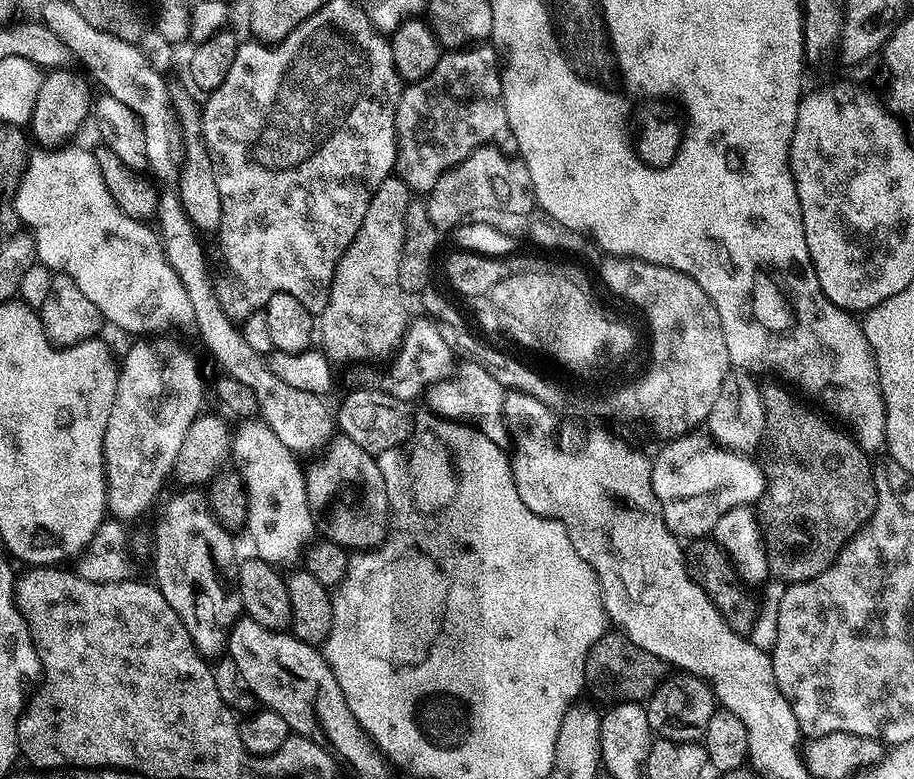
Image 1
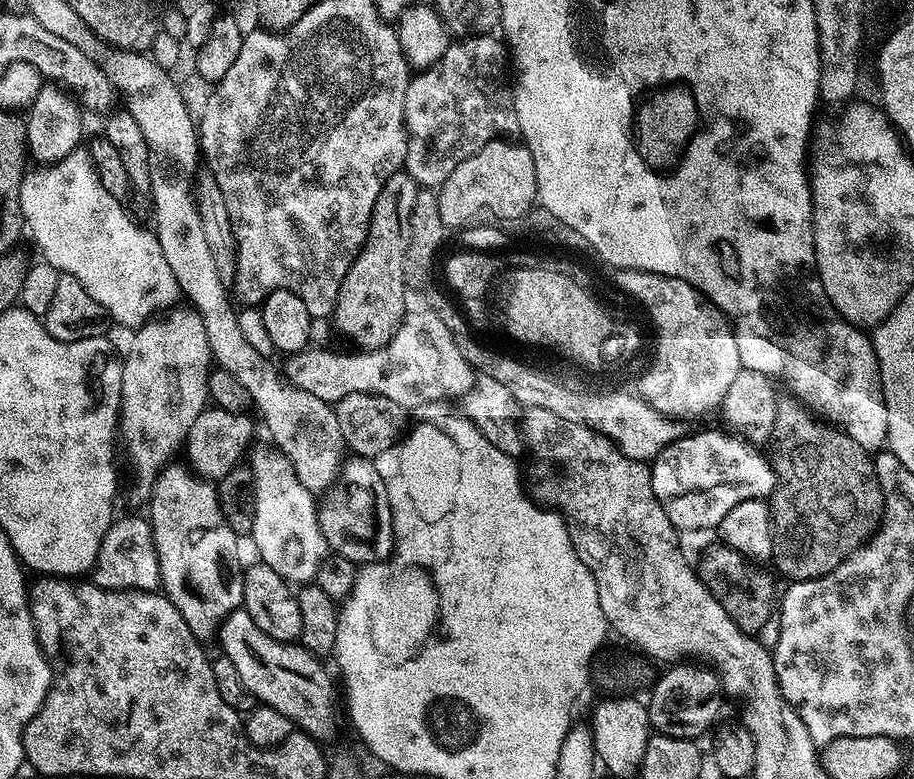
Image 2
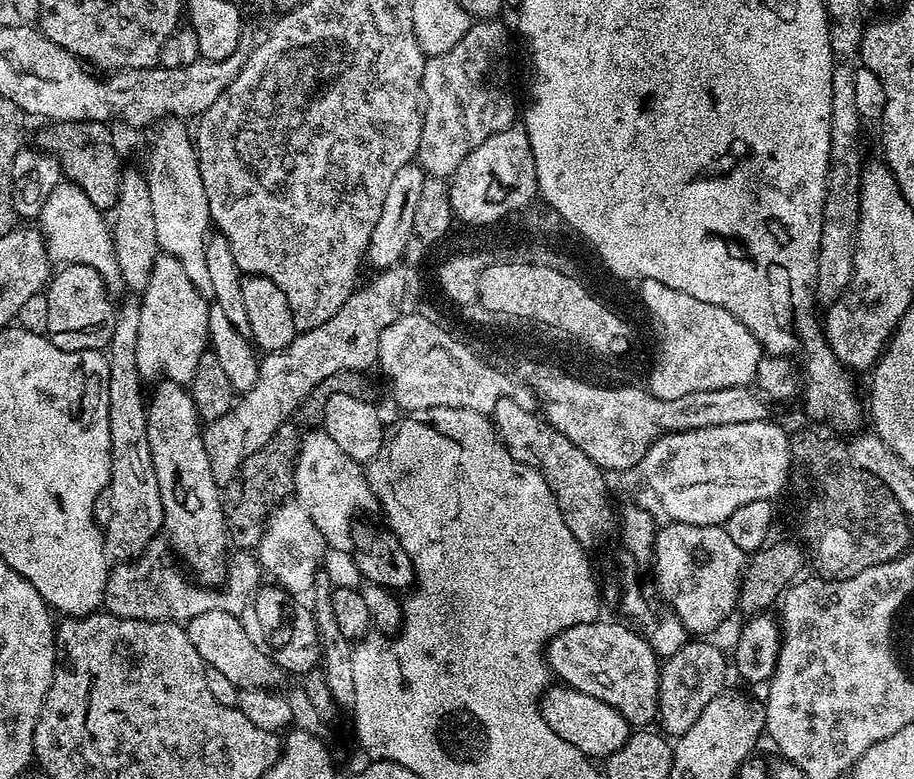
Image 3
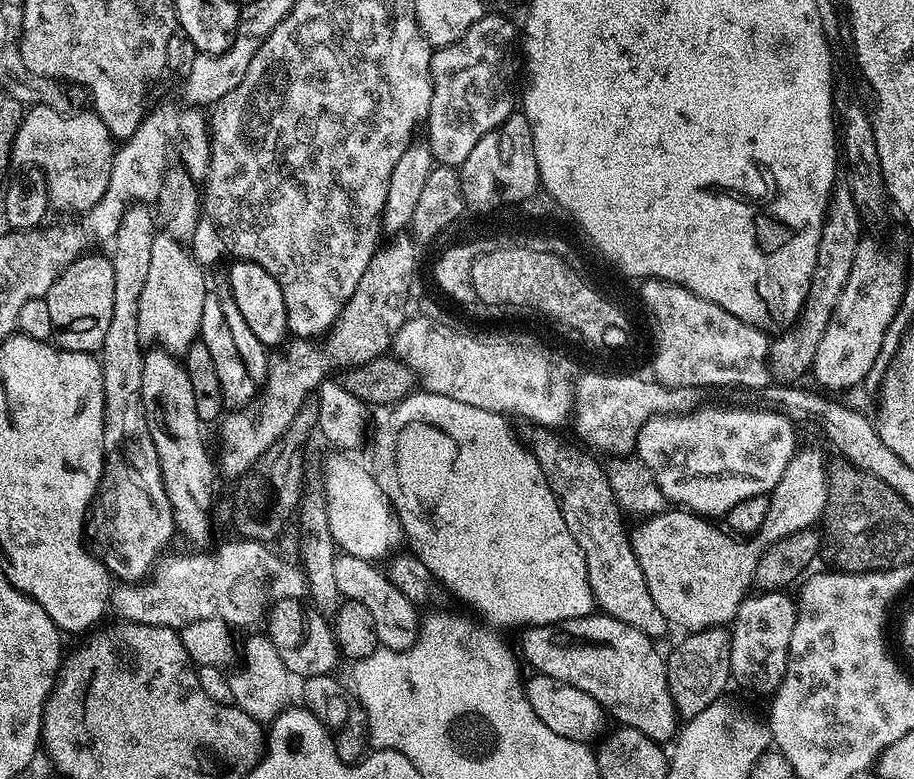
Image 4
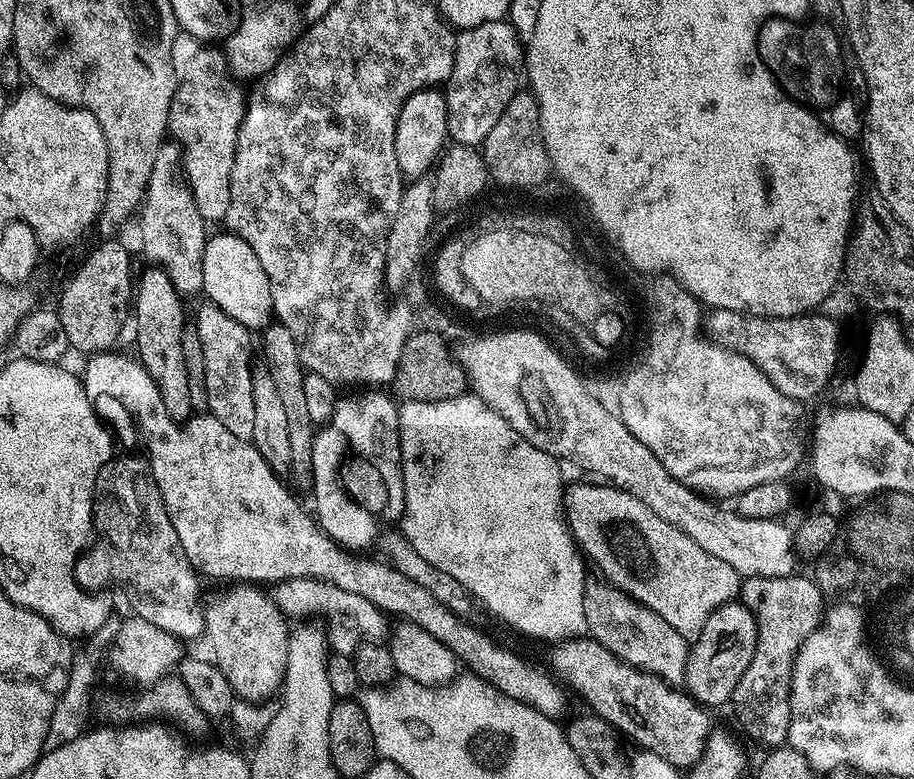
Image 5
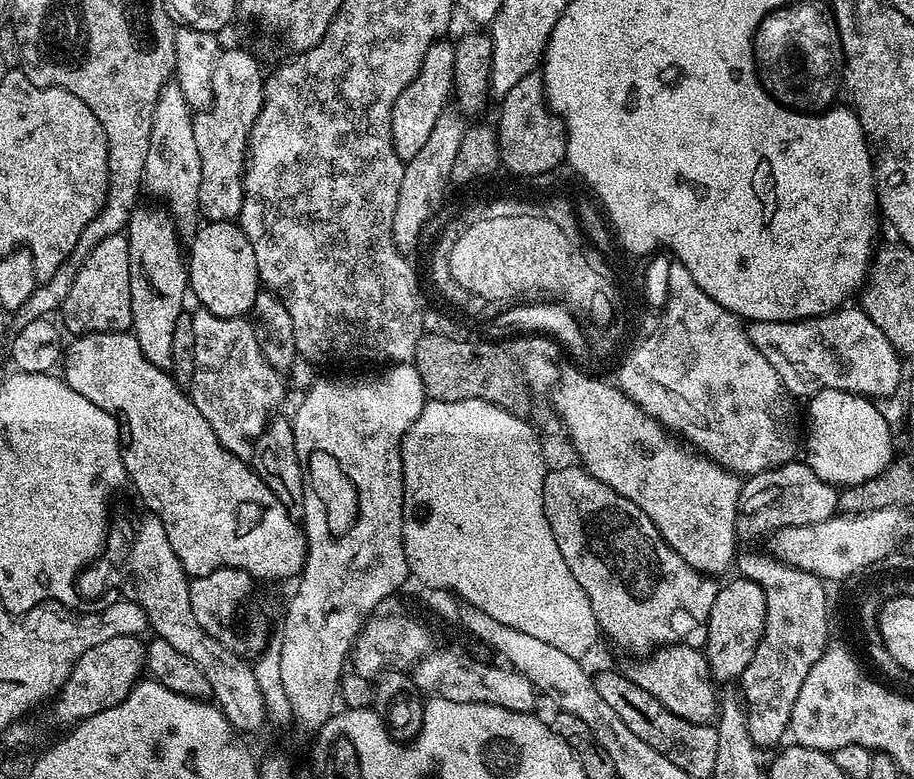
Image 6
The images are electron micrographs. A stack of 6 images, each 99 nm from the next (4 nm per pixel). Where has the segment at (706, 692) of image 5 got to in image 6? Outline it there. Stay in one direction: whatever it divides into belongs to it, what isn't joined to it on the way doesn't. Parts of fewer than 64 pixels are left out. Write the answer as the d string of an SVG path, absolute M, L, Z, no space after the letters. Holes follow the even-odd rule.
M736 578L733 584L728 584L716 593L714 606L710 610L708 619L708 642L706 655L708 657L708 671L713 681L720 680L739 681L746 666L754 658L760 640L764 636L764 623L766 622L766 598L764 592L753 580Z

